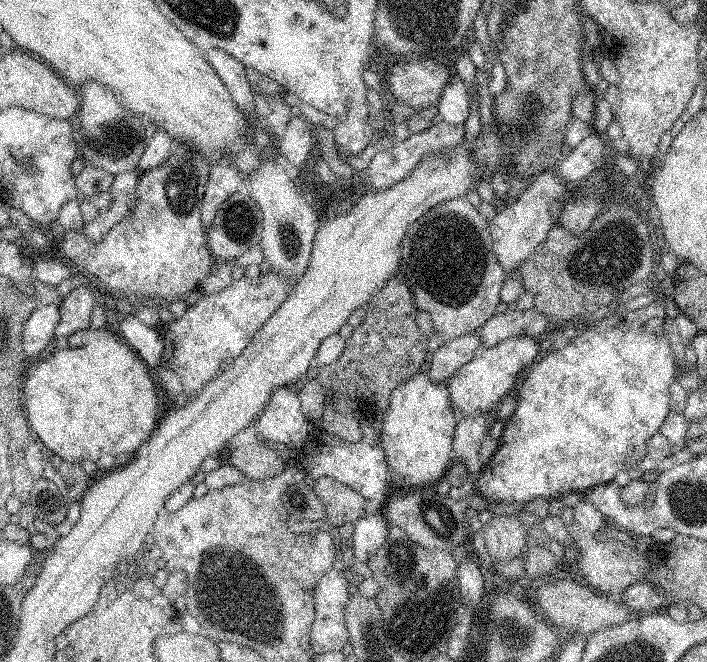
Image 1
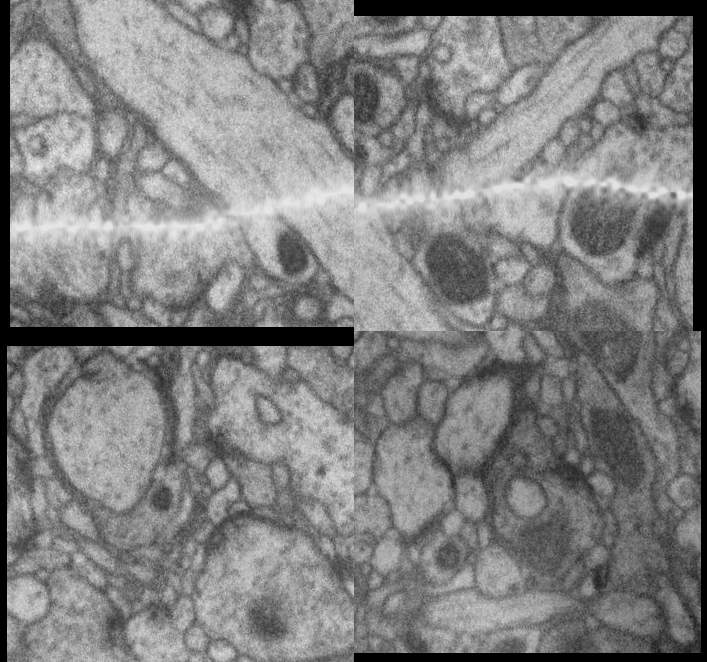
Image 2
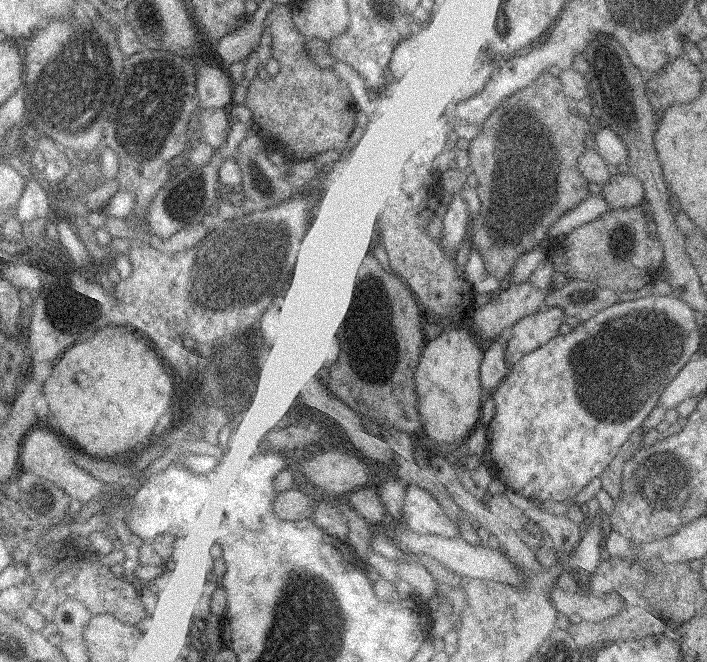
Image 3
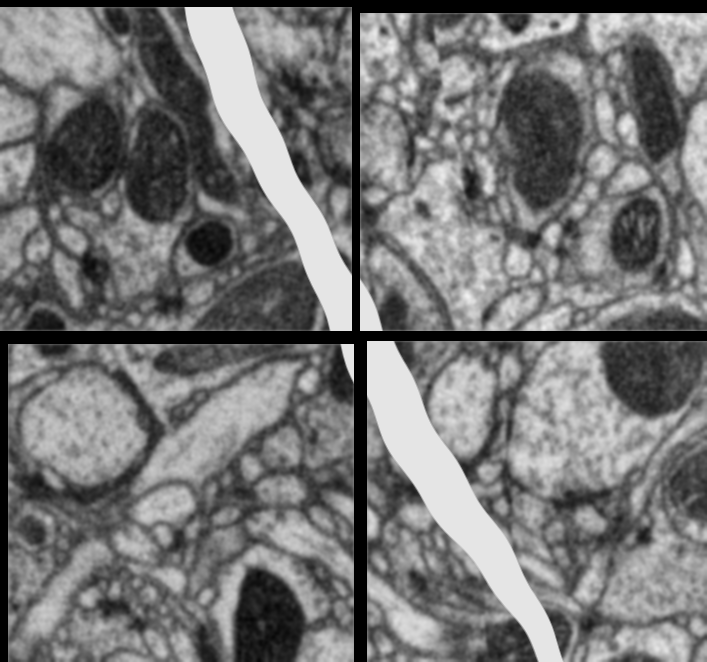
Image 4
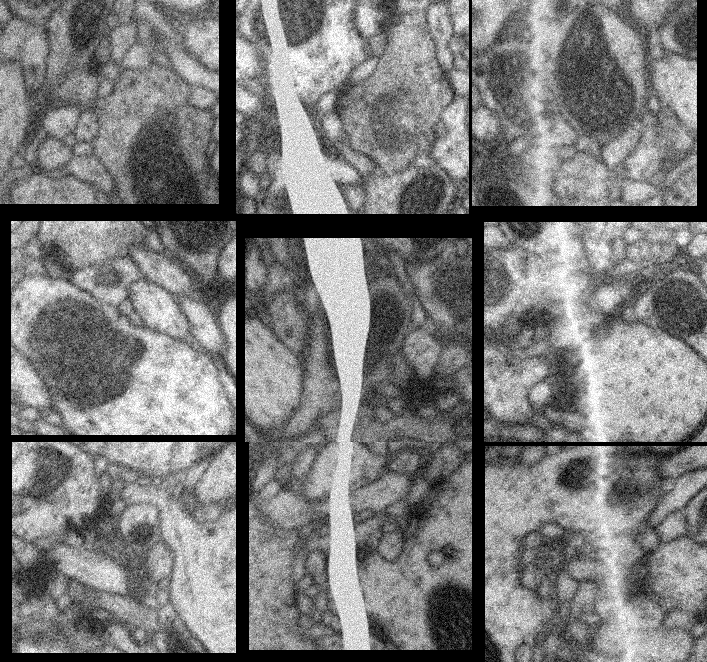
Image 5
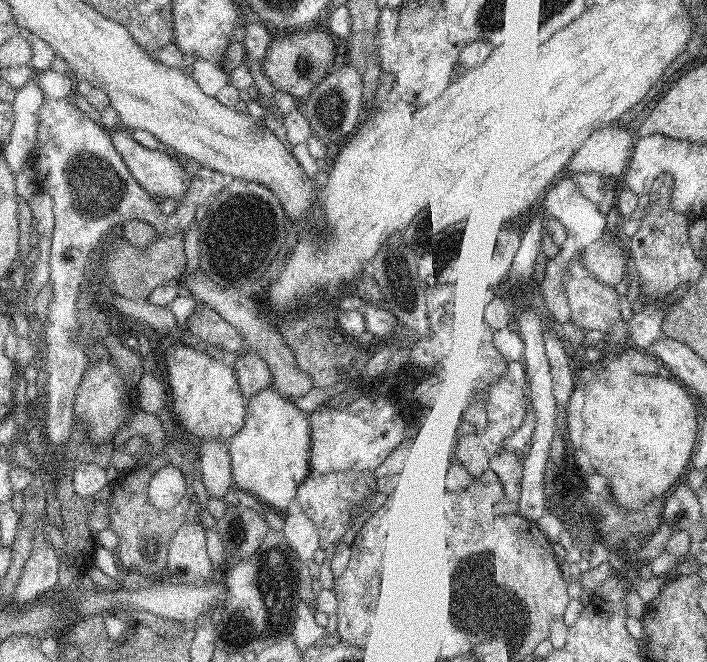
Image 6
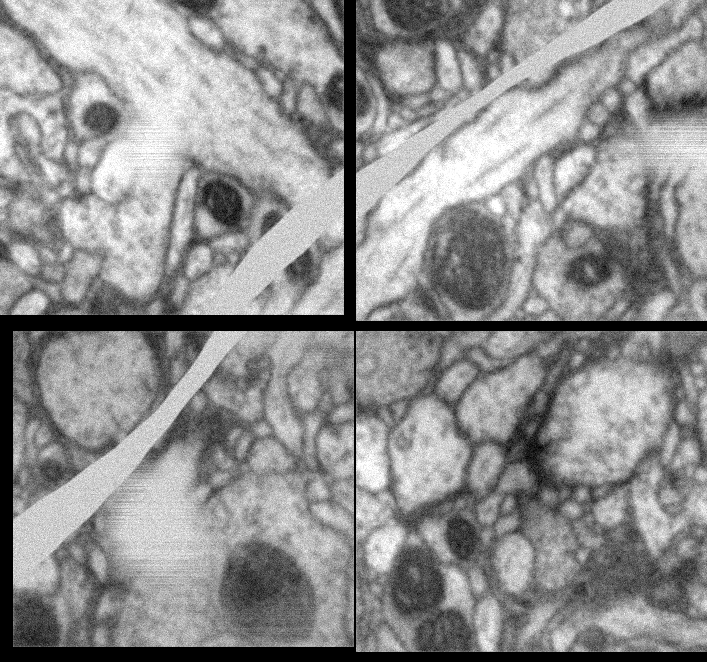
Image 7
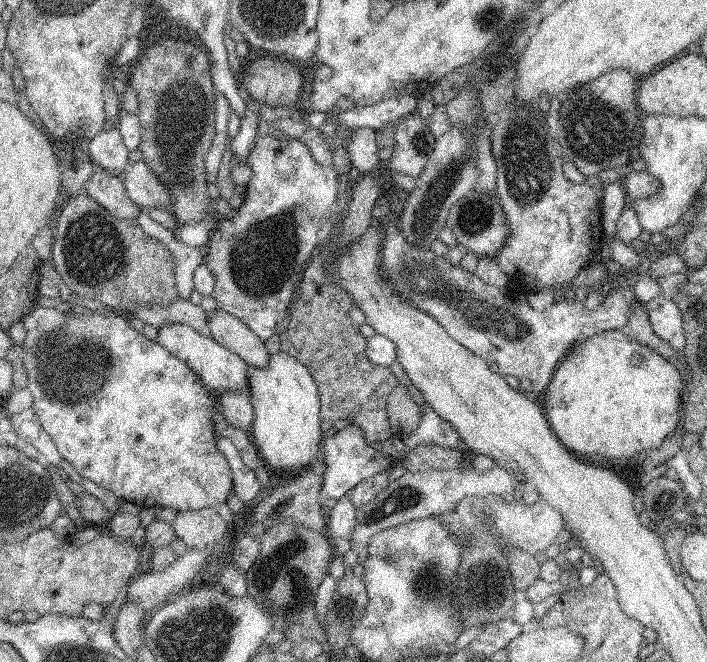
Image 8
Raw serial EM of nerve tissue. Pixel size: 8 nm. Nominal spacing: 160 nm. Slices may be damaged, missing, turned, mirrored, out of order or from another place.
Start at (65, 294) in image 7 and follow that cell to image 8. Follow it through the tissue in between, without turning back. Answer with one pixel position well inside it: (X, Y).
(638, 330)

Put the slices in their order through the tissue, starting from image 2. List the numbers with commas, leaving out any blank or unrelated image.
2, 6, 7, 1, 8, 4, 3, 5

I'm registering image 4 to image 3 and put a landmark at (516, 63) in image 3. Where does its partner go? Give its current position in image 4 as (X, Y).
(526, 53)

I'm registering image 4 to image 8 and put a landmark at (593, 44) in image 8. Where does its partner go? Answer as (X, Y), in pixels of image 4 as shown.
(92, 72)

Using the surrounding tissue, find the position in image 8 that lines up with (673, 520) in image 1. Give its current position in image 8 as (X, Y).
(33, 520)

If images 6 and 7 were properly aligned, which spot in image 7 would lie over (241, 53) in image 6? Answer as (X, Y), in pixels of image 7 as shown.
(453, 58)

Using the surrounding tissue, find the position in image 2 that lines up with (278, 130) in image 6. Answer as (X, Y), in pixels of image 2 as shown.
(394, 164)

